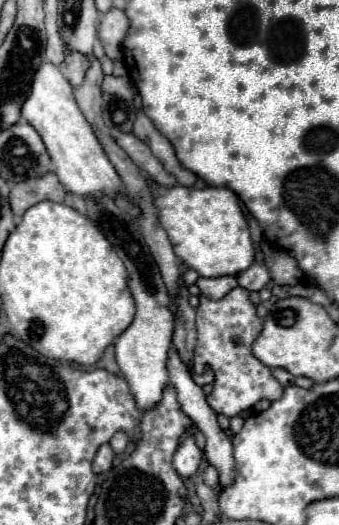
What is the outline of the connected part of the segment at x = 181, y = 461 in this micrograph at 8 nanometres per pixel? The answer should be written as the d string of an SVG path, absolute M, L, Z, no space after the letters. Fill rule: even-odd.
M188 435L188 437L182 441L182 445L178 447L178 451L174 453L172 467L176 469L176 473L178 473L182 479L188 479L188 477L192 477L192 475L198 471L200 461L202 461L202 451L198 449L194 437Z

